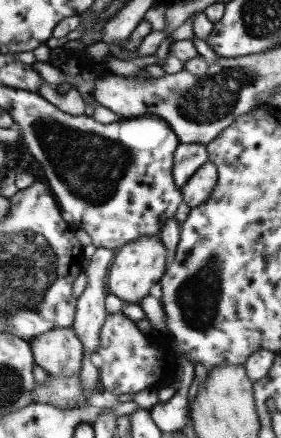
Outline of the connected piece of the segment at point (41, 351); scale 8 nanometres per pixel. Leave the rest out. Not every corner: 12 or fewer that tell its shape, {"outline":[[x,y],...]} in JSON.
{"outline":[[73,327],[52,329],[29,343],[48,375],[80,372],[83,344]]}

